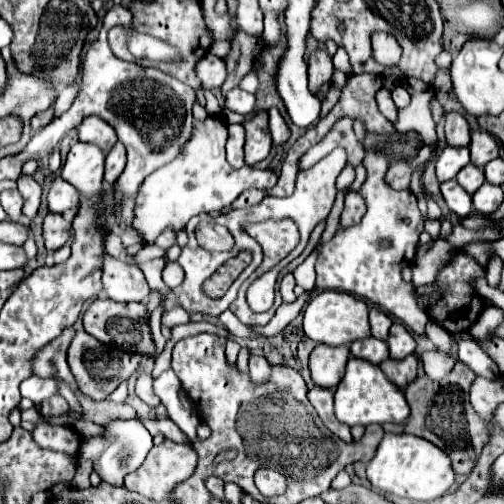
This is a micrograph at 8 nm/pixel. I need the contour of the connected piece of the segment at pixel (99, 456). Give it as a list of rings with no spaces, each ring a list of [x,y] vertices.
[[[129,419],[129,421],[111,421],[107,425],[105,435],[101,437],[89,437],[83,439],[83,449],[79,451],[81,459],[91,459],[93,461],[93,469],[99,473],[99,477],[107,483],[113,485],[123,485],[123,477],[131,471],[135,471],[141,461],[145,459],[145,455],[151,449],[151,435],[149,431],[141,425],[141,421],[137,419]]]

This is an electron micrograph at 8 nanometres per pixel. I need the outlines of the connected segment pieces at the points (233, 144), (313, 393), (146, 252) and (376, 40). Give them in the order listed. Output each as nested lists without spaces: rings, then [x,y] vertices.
[[[229,125],[229,139],[227,139],[227,161],[239,169],[245,165],[243,161],[243,141],[245,141],[245,127],[243,125]]]
[[[315,385],[315,387],[309,391],[309,401],[311,401],[311,405],[315,407],[317,415],[321,417],[321,421],[325,423],[325,427],[327,427],[331,433],[335,433],[339,439],[343,439],[345,443],[349,443],[349,441],[351,441],[349,427],[343,425],[343,423],[339,423],[337,417],[335,417],[335,413],[333,413],[333,393],[331,393],[331,389],[323,389],[323,387],[317,387],[317,385]]]
[[[146,245],[135,255],[135,263],[143,263],[154,258],[165,258],[165,253],[156,245]]]
[[[375,33],[371,45],[375,49],[375,59],[385,67],[393,67],[401,57],[401,47],[389,33]]]

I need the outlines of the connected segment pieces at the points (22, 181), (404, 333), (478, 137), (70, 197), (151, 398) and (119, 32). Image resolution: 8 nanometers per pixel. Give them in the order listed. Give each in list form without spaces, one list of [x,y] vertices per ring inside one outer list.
[[[21,175],[17,179],[17,185],[19,185],[19,193],[25,199],[23,215],[33,219],[37,215],[37,209],[39,209],[39,203],[41,203],[41,185],[35,179],[31,179],[29,175]]]
[[[395,323],[391,327],[389,337],[387,337],[387,345],[389,345],[389,353],[393,359],[403,359],[415,351],[413,335],[399,323]]]
[[[475,131],[471,133],[471,163],[477,167],[485,167],[491,159],[499,157],[499,149],[497,143],[493,139],[491,133],[487,131]]]
[[[55,177],[53,183],[51,183],[51,187],[49,187],[49,193],[47,193],[49,211],[51,213],[65,213],[77,201],[79,201],[77,189],[71,183],[67,183],[63,177]]]
[[[139,371],[139,375],[137,375],[135,393],[137,393],[137,397],[139,397],[141,401],[145,401],[145,403],[151,405],[151,407],[159,407],[159,405],[161,405],[159,397],[153,393],[153,379],[151,379],[151,375],[145,373],[145,371]]]
[[[115,27],[109,31],[109,45],[111,51],[119,57],[119,59],[127,59],[127,41],[125,41],[125,33],[121,27]]]

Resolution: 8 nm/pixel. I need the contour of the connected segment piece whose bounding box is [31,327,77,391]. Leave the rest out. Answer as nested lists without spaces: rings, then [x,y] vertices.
[[[73,327],[63,329],[63,333],[55,337],[55,341],[49,341],[43,349],[39,349],[39,353],[31,361],[31,369],[37,377],[61,379],[71,387],[71,391],[77,391],[77,383],[67,365],[67,347],[73,335],[75,335]]]

